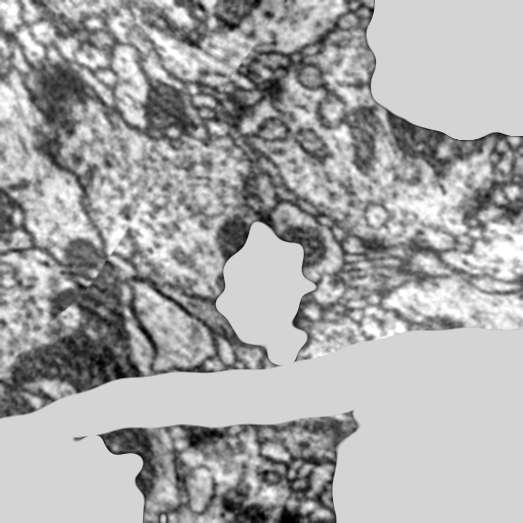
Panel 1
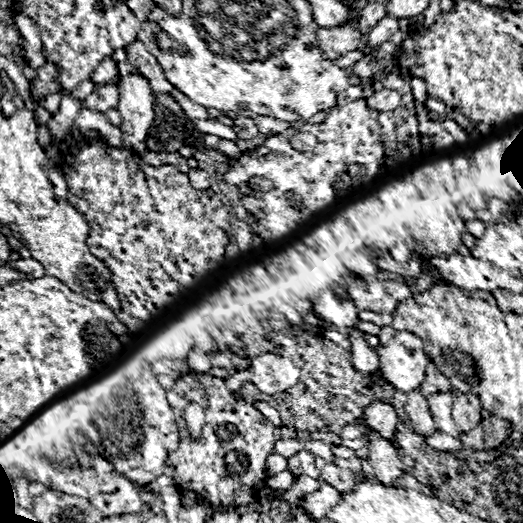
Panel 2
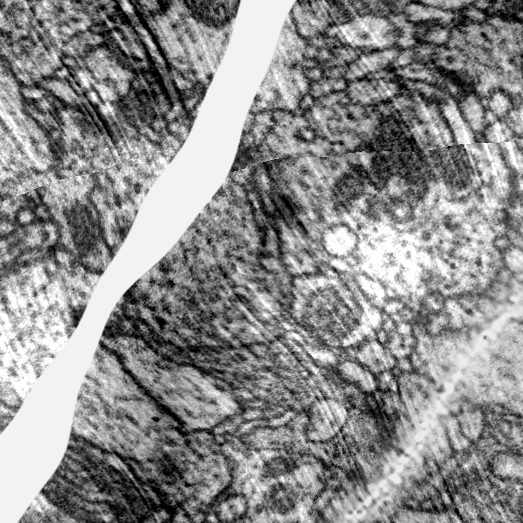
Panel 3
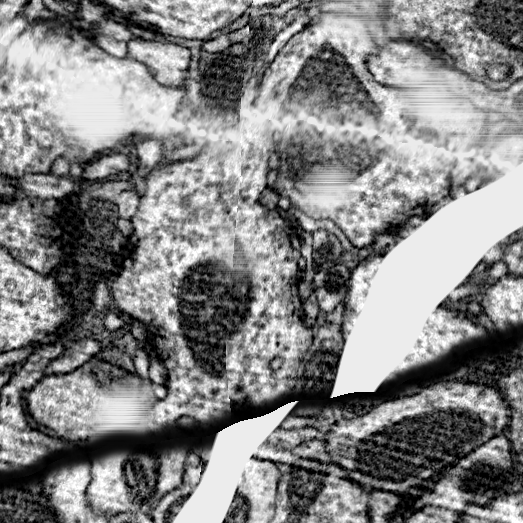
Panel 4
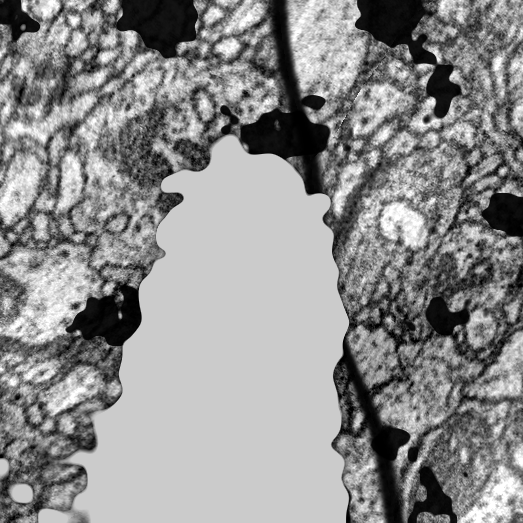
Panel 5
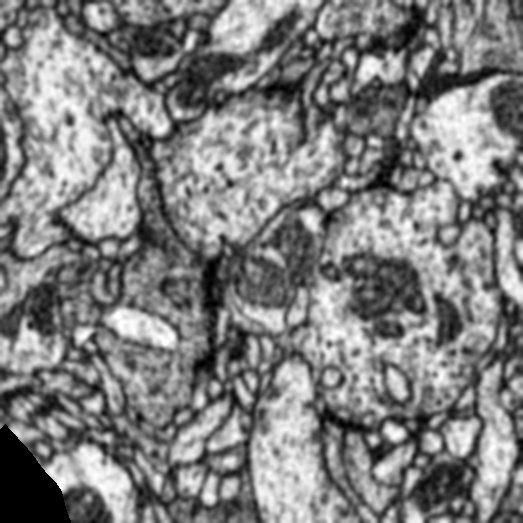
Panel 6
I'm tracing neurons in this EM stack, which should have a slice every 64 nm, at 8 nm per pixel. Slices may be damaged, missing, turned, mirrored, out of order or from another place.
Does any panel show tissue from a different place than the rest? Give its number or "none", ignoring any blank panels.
4

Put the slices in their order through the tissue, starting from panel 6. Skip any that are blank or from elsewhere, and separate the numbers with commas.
6, 5, 3, 2, 1

